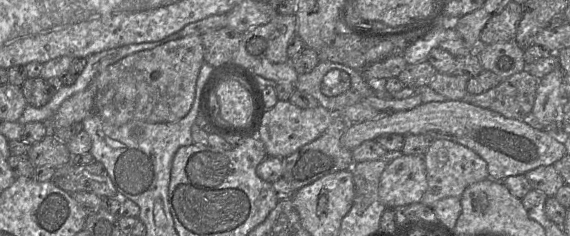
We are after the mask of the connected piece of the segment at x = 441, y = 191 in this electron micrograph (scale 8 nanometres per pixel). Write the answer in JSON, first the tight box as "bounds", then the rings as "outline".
{"bounds":[420,140,489,207],"outline":[[[433,140],[423,157],[428,187],[420,202],[429,207],[443,198],[460,198],[468,186],[489,178],[487,164],[477,153],[450,140]]]}

